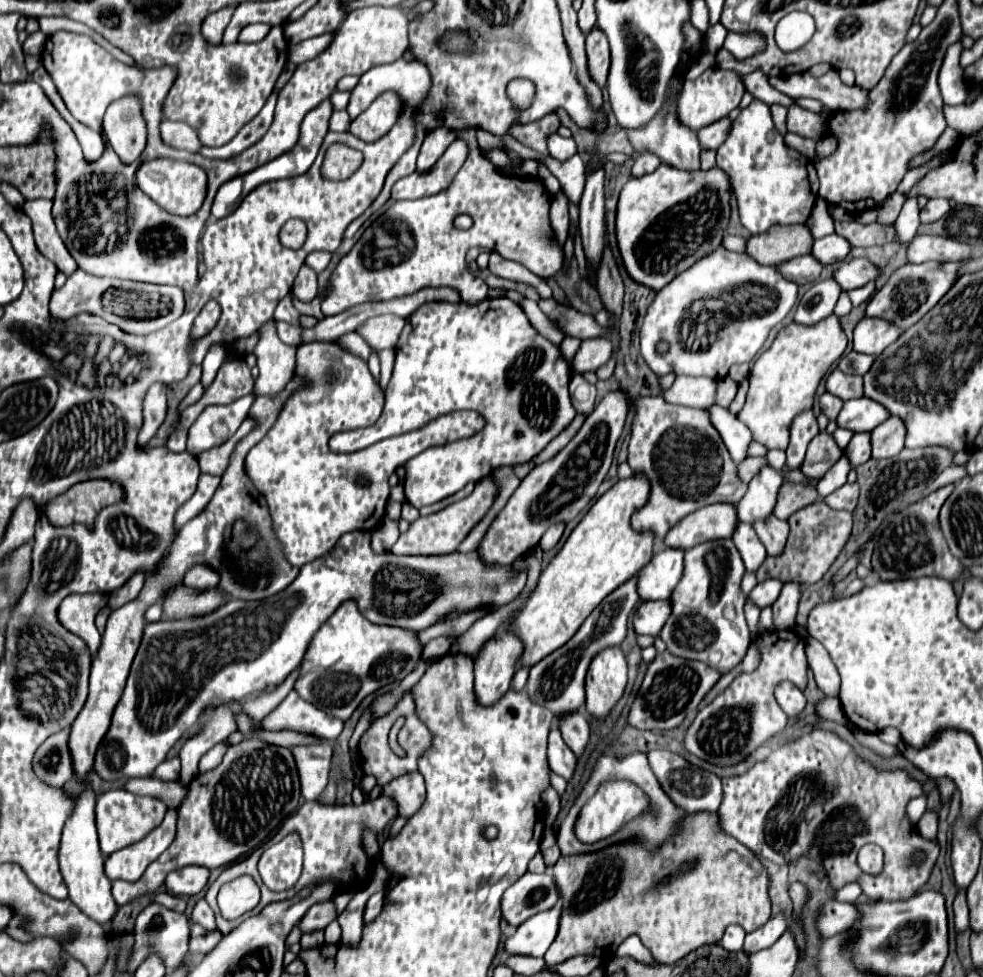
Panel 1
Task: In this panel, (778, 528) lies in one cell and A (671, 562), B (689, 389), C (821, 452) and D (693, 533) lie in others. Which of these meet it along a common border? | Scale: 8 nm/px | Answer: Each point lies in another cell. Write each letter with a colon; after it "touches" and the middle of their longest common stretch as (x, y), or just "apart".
A: apart
B: apart
C: apart
D: apart

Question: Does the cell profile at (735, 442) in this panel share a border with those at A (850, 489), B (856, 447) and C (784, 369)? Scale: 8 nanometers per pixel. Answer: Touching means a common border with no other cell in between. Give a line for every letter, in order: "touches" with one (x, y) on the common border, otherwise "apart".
A: apart
B: apart
C: touches (746, 425)

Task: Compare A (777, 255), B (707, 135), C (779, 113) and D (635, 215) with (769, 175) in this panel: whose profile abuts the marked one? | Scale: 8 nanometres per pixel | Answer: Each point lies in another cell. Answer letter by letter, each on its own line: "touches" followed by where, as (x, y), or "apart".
A: touches (775, 225)
B: touches (726, 138)
C: touches (773, 122)
D: touches (730, 179)

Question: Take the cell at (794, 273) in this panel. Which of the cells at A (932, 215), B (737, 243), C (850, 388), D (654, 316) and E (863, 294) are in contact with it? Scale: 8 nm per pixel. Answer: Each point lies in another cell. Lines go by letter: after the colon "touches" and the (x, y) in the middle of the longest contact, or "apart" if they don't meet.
A: apart
B: apart
C: apart
D: touches (787, 277)
E: apart

